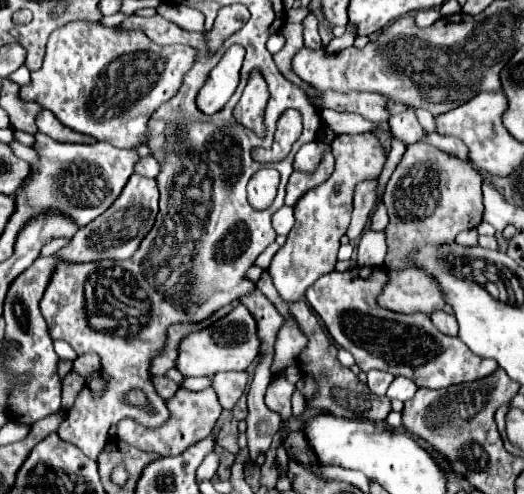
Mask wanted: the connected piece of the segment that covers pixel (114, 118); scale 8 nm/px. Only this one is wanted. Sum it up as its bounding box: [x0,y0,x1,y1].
[19,22,195,148]

